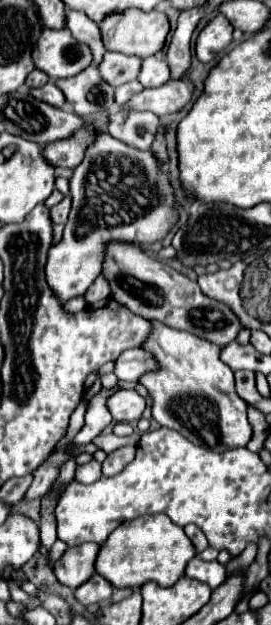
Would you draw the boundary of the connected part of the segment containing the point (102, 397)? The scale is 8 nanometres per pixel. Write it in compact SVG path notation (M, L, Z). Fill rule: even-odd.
M113 386L111 390L101 390L97 392L87 406L87 414L85 414L85 426L79 430L79 434L73 438L75 444L89 444L97 434L103 432L105 426L109 426L113 422L111 412L105 404L105 400L109 400L109 396L113 396L113 392L117 392L119 386Z

